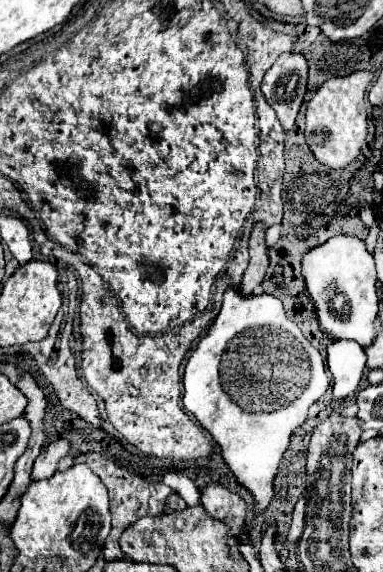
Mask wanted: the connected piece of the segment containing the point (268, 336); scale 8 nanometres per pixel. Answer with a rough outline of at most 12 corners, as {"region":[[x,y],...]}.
{"region":[[224,294],[184,408],[254,514],[330,386],[270,294]]}

